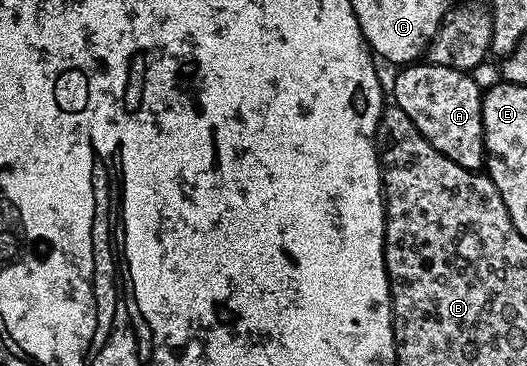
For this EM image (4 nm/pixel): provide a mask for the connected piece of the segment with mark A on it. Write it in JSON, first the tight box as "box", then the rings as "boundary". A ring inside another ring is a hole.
{"box":[390,61,486,171],"boundary":[[[427,61],[404,65],[397,71],[400,72],[392,83],[392,91],[390,87],[391,98],[392,95],[396,98],[393,99],[395,106],[400,107],[402,113],[410,117],[410,121],[414,121],[418,133],[422,133],[422,137],[426,137],[426,141],[430,141],[430,145],[434,145],[438,153],[450,157],[450,161],[462,165],[462,169],[480,171],[486,163],[482,129],[482,87],[472,80],[473,76],[458,69],[450,69],[446,65],[434,65]]]}

